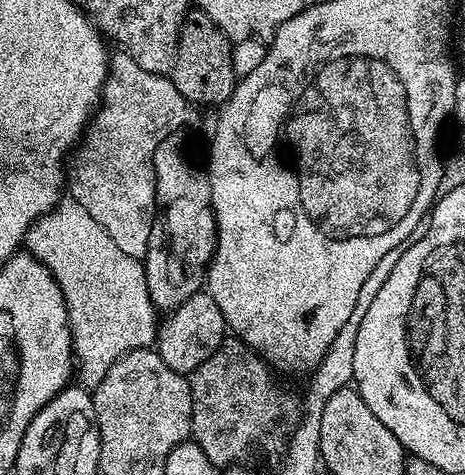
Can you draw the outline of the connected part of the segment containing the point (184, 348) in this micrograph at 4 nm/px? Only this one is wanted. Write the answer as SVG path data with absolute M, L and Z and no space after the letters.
M198 293L187 297L183 305L168 312L160 320L155 350L170 369L175 369L175 373L188 377L195 369L199 369L199 365L203 365L203 361L207 361L207 357L211 357L211 353L215 353L215 349L219 349L219 345L226 338L225 318L219 305L215 305L209 294Z

